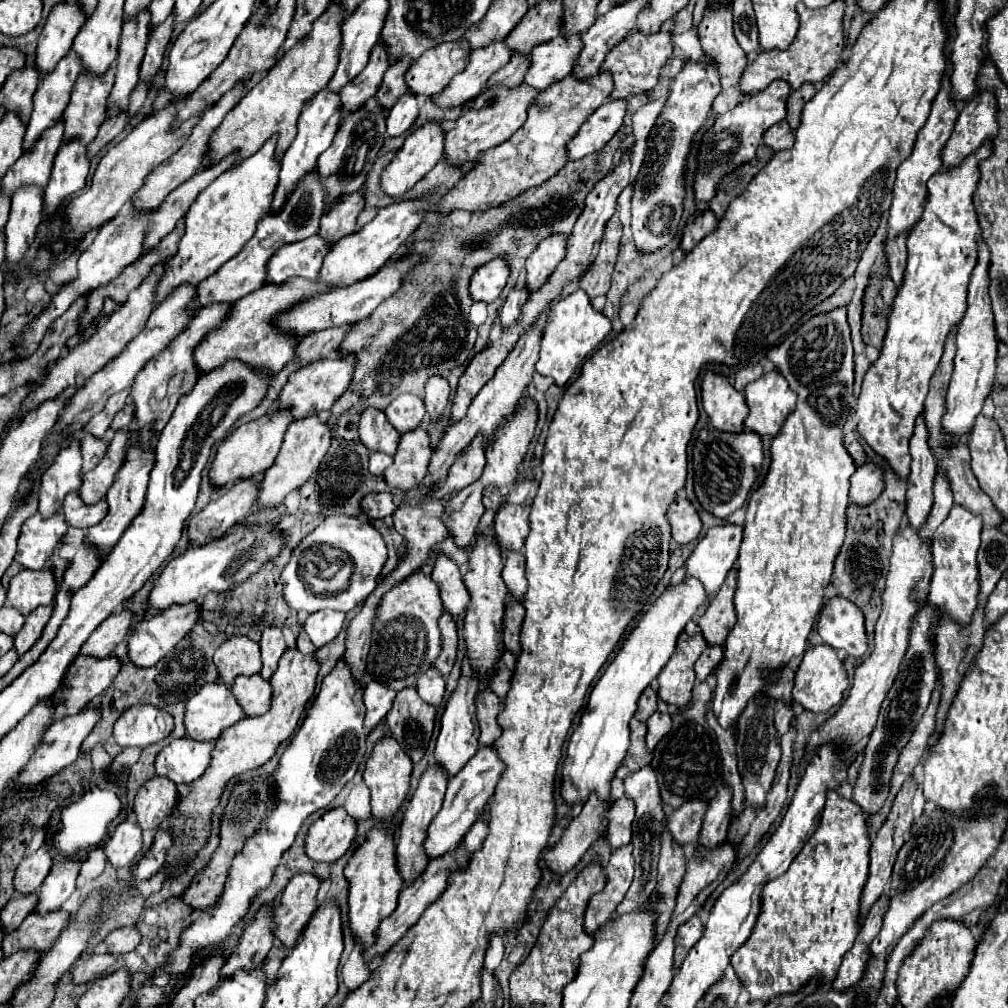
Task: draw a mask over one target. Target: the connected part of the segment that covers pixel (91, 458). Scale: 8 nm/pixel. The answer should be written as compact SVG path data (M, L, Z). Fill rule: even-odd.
M81 434L79 436L79 448L81 448L81 458L83 458L83 474L93 470L97 466L97 462L103 458L105 450L107 450L107 444L103 440L97 440L93 438L91 434Z

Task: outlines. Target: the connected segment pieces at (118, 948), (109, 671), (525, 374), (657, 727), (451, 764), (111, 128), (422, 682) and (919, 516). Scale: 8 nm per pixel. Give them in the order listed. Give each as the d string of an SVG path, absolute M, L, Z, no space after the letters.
M127 926L127 928L119 928L119 930L113 930L107 938L105 938L105 944L109 948L109 952L113 952L113 956L119 956L119 954L125 954L125 952L131 952L137 944L139 944L139 934L135 928Z
M79 654L55 694L61 698L57 710L55 710L55 720L61 720L65 716L77 714L83 710L93 698L97 698L105 688L111 686L115 676L121 670L121 662L117 656L107 656L107 658L91 658Z
M545 310L541 314L541 318L537 318L537 322L525 334L521 334L517 346L505 358L503 366L495 372L491 382L487 382L481 388L481 392L473 398L473 402L471 402L471 406L467 410L467 416L445 430L445 436L441 438L439 448L433 452L431 462L429 462L427 486L441 486L445 482L445 474L447 474L449 466L453 464L453 458L461 450L465 450L465 446L469 446L469 442L477 436L477 432L481 432L489 440L489 434L493 434L493 430L497 430L497 424L501 424L501 418L505 418L505 414L509 414L509 410L513 410L513 406L517 406L517 402L521 400L521 394L525 394L525 388L531 382L531 376L535 372L537 354L539 354L539 346L541 346L541 338L543 338L541 332L545 328L547 316L549 316L549 310Z
M659 708L649 720L647 720L647 750L655 750L659 740L671 730L671 714L667 708Z
M461 676L455 692L451 694L443 718L441 718L441 732L435 746L435 762L443 768L449 776L455 776L457 770L465 766L465 762L477 752L477 720L475 720L475 694L477 694L477 680L473 676Z
M123 114L123 116L117 116L117 118L107 118L107 122L101 126L101 130L99 130L99 134L97 134L97 138L95 138L95 142L87 148L89 158L93 158L105 144L109 144L117 134L121 134L123 128L125 128L125 122L127 122L125 114Z
M431 668L417 680L417 692L423 702L429 702L431 706L439 708L445 696L445 678L441 678L435 668Z
M923 416L915 422L911 438L911 474L907 478L907 518L913 528L921 528L933 508L933 486L937 476L935 456L927 446L927 426Z

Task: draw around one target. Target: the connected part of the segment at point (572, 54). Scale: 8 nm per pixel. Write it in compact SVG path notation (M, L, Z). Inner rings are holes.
M581 34L557 36L551 42L535 46L525 82L539 90L545 90L549 84L565 78L565 74L569 74L577 64L581 48Z

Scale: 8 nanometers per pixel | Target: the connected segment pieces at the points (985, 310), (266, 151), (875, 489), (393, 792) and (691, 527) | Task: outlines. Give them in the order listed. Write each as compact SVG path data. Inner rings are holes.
M979 242L979 260L971 274L969 296L967 296L967 312L957 328L957 354L953 378L947 390L947 412L943 416L943 428L951 434L951 440L959 440L965 432L973 428L977 414L981 412L983 400L989 396L993 380L995 380L995 358L997 358L997 334L993 326L993 310L989 306L989 250L983 242Z
M277 134L269 138L253 156L245 158L241 164L223 172L211 186L207 186L197 200L191 204L185 220L185 236L179 242L177 254L169 260L169 274L161 282L161 300L177 282L201 282L211 276L227 260L237 256L241 248L253 238L257 224L269 214L275 188L279 184L281 158L277 158Z
M865 462L855 470L851 476L851 490L849 490L849 500L857 506L867 506L871 504L883 490L883 470L873 464Z
M383 738L381 742L377 742L363 774L365 784L371 790L371 812L375 820L393 820L393 816L399 812L401 804L409 794L411 770L413 770L411 758L401 750L401 746L393 738Z
M679 496L669 508L669 524L673 530L673 540L679 544L695 540L703 526L697 508L685 496Z

